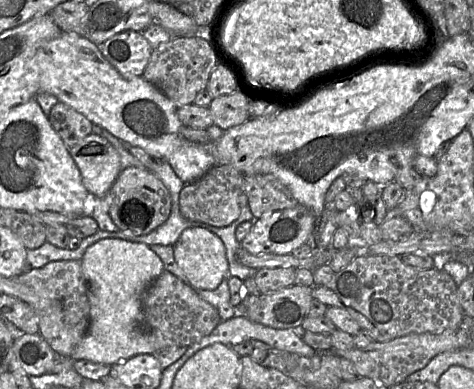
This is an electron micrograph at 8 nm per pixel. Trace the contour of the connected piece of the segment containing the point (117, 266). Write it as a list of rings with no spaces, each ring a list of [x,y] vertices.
[[[107,238],[86,249],[81,266],[88,287],[90,321],[70,358],[115,365],[138,354],[156,353],[144,321],[143,296],[148,286],[164,271],[158,255],[144,243]]]

